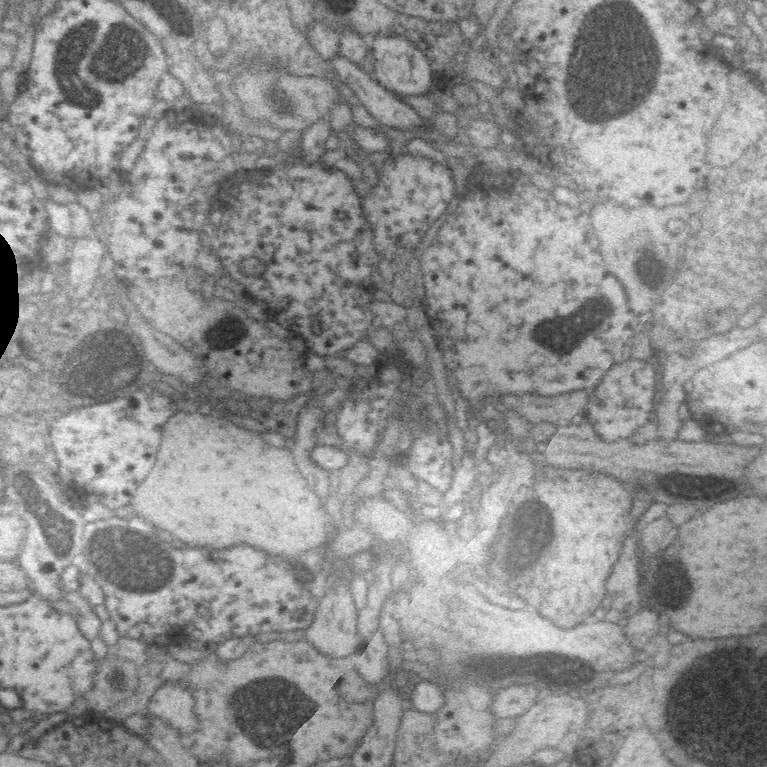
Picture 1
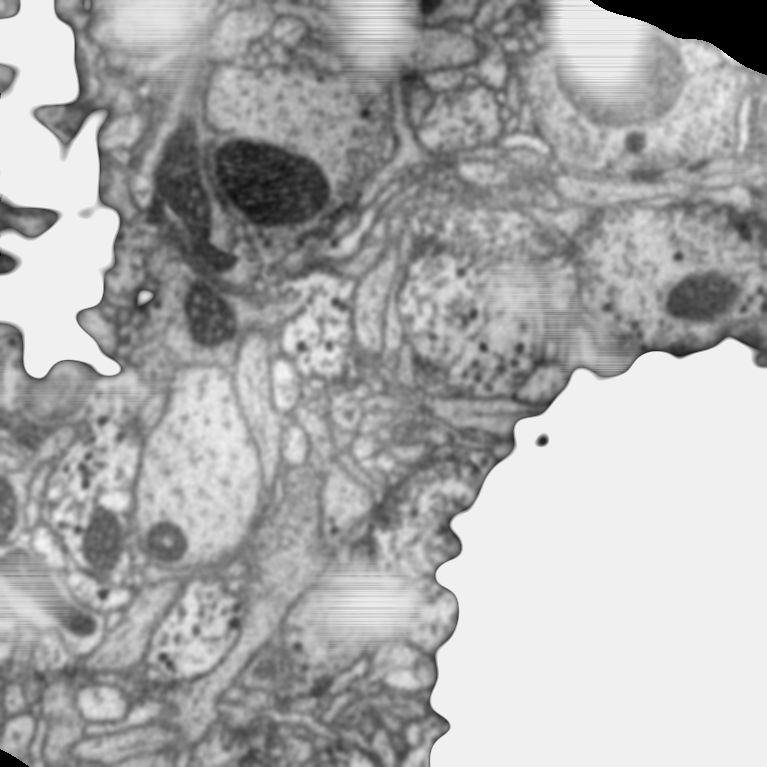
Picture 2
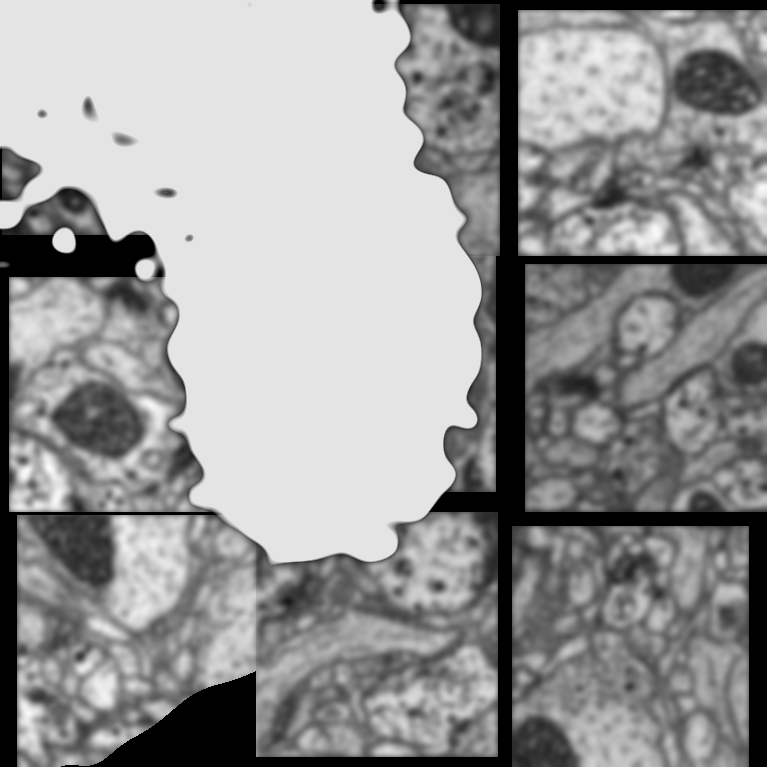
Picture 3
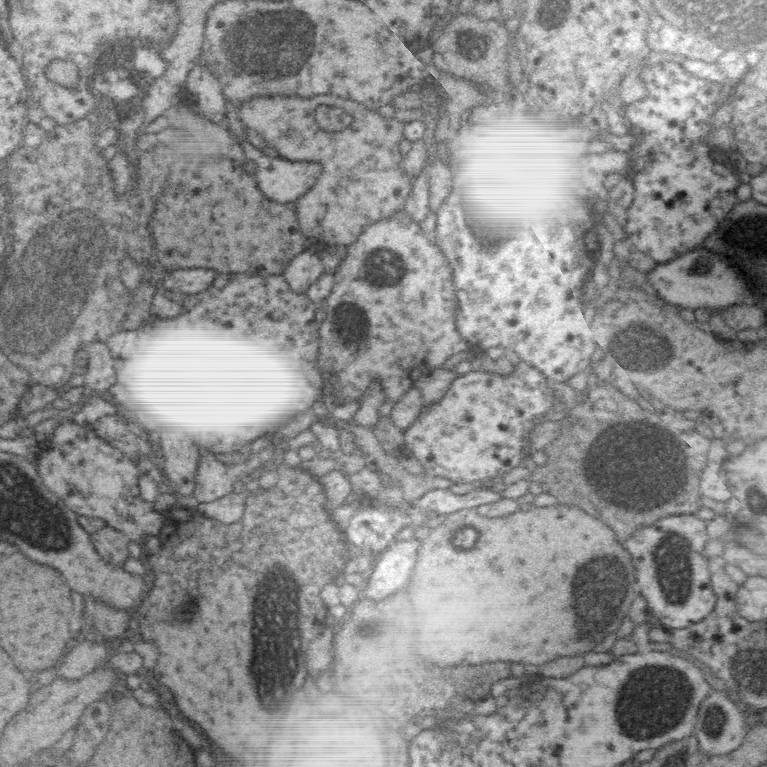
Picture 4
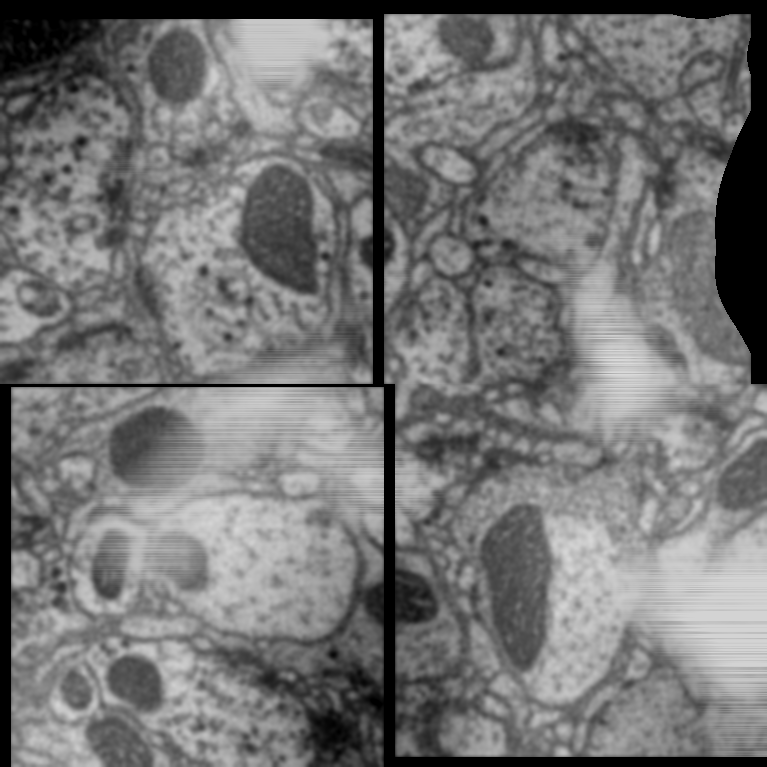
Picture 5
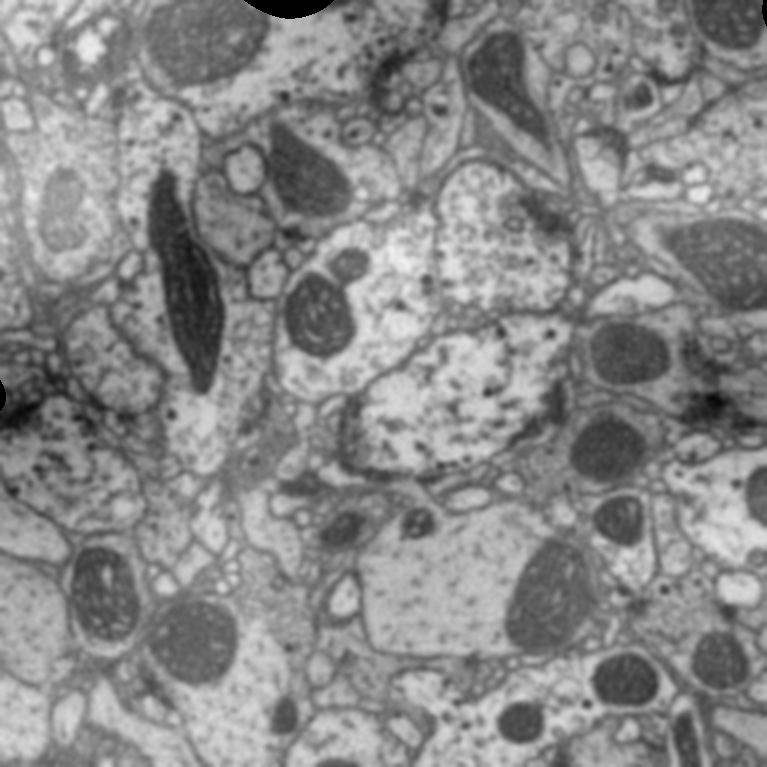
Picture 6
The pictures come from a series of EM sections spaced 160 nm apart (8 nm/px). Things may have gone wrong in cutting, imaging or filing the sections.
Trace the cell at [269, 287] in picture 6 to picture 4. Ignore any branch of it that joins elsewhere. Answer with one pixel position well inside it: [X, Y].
[305, 269]

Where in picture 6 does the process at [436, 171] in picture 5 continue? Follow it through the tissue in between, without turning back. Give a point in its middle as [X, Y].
[246, 168]

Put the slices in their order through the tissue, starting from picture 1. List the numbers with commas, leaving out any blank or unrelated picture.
1, 2, 3, 5, 4, 6

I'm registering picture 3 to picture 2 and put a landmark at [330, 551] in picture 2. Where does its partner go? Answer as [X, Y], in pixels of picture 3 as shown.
[466, 188]

